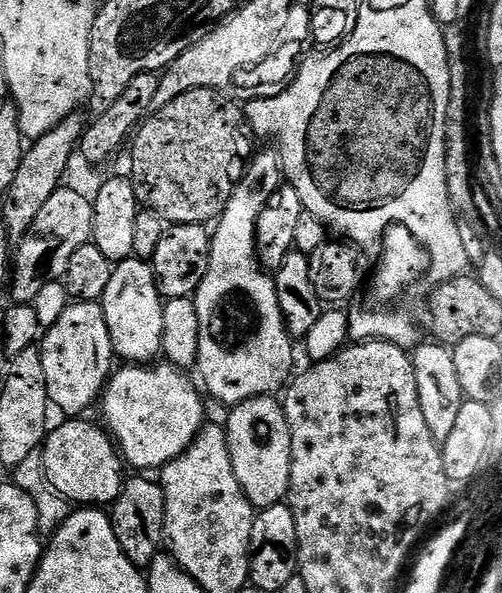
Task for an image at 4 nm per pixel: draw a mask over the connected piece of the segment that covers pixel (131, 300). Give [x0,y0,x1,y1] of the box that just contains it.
[101,256,164,364]

